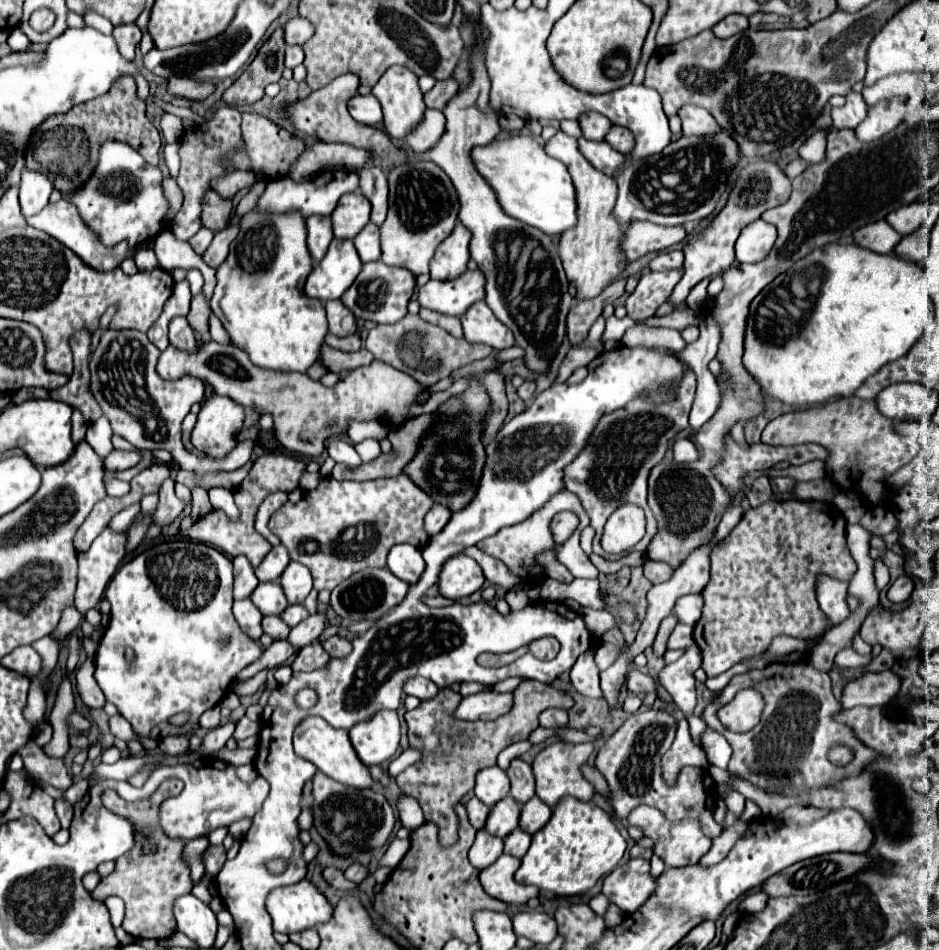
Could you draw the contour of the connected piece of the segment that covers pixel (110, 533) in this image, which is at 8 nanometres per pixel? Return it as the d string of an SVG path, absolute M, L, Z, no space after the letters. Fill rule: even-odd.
M105 526L103 532L93 540L91 548L87 552L81 552L77 556L79 560L79 572L77 572L77 590L75 590L75 606L81 614L85 614L89 608L95 608L99 604L99 600L103 598L105 586L109 584L109 580L113 578L119 562L125 556L125 546L127 546L127 538L129 538L129 528L123 532L115 532L111 526Z

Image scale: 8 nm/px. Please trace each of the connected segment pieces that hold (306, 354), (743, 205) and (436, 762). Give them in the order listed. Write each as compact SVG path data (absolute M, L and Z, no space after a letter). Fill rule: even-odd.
M245 214L241 234L233 240L227 260L217 268L211 311L231 336L233 346L245 350L249 360L265 370L307 372L319 360L327 334L325 308L303 292L313 260L305 244L301 214Z
M751 162L749 166L745 166L729 194L727 206L719 212L719 216L705 230L701 230L695 238L691 238L689 244L683 248L685 274L679 280L679 284L673 288L671 296L667 298L667 304L675 308L683 308L685 298L695 284L699 284L705 278L713 278L713 274L719 276L725 270L729 270L735 262L733 246L735 246L735 240L739 238L739 232L753 220L757 220L765 210L785 204L789 194L791 194L791 180L783 174L783 170L775 162Z
M521 680L521 684L513 690L511 710L505 716L499 716L497 720L477 720L477 722L453 720L451 714L457 708L459 700L461 700L459 692L443 688L435 698L425 700L421 702L419 708L405 712L405 720L409 726L409 744L419 748L423 752L423 758L405 768L395 778L397 786L403 792L407 792L409 796L413 794L417 798L419 806L423 808L425 820L431 820L439 826L439 840L443 846L457 842L459 820L455 814L455 806L469 790L473 790L475 774L483 768L493 766L497 754L509 744L527 740L529 732L539 726L537 718L543 710L553 706L571 708L573 704L573 700L565 692L535 680Z

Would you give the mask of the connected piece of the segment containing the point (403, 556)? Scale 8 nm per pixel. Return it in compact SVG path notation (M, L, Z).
M397 544L389 550L387 568L401 580L415 584L423 574L425 562L421 558L421 550L413 548L411 544Z

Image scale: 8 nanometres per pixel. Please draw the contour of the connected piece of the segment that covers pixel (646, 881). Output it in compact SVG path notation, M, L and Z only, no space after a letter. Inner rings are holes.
M633 858L605 876L603 894L609 902L631 914L655 892L655 886L657 878L649 872L649 860Z

